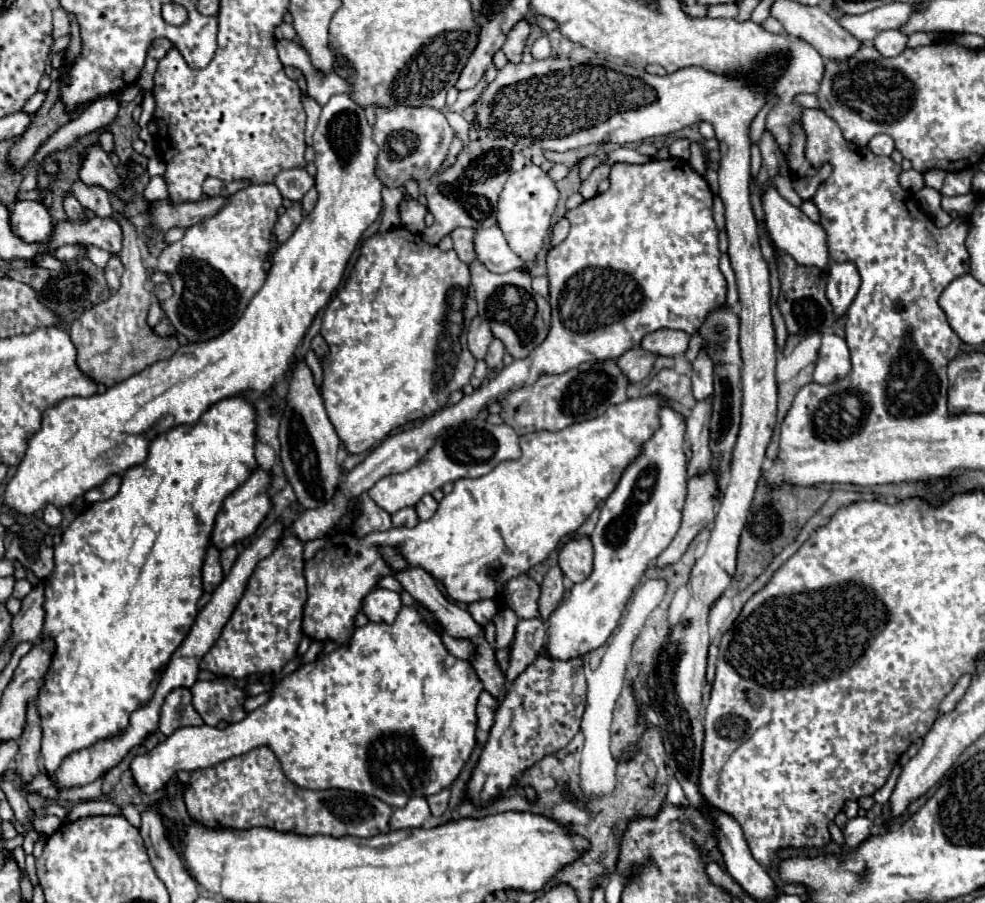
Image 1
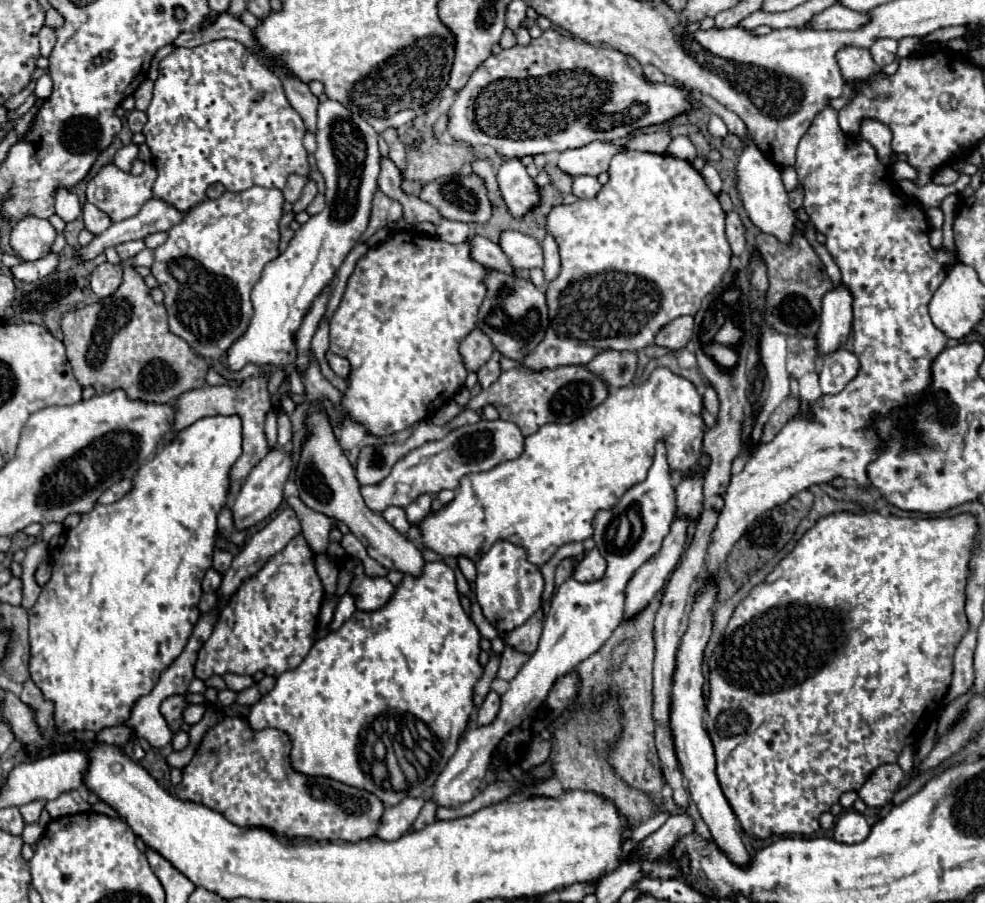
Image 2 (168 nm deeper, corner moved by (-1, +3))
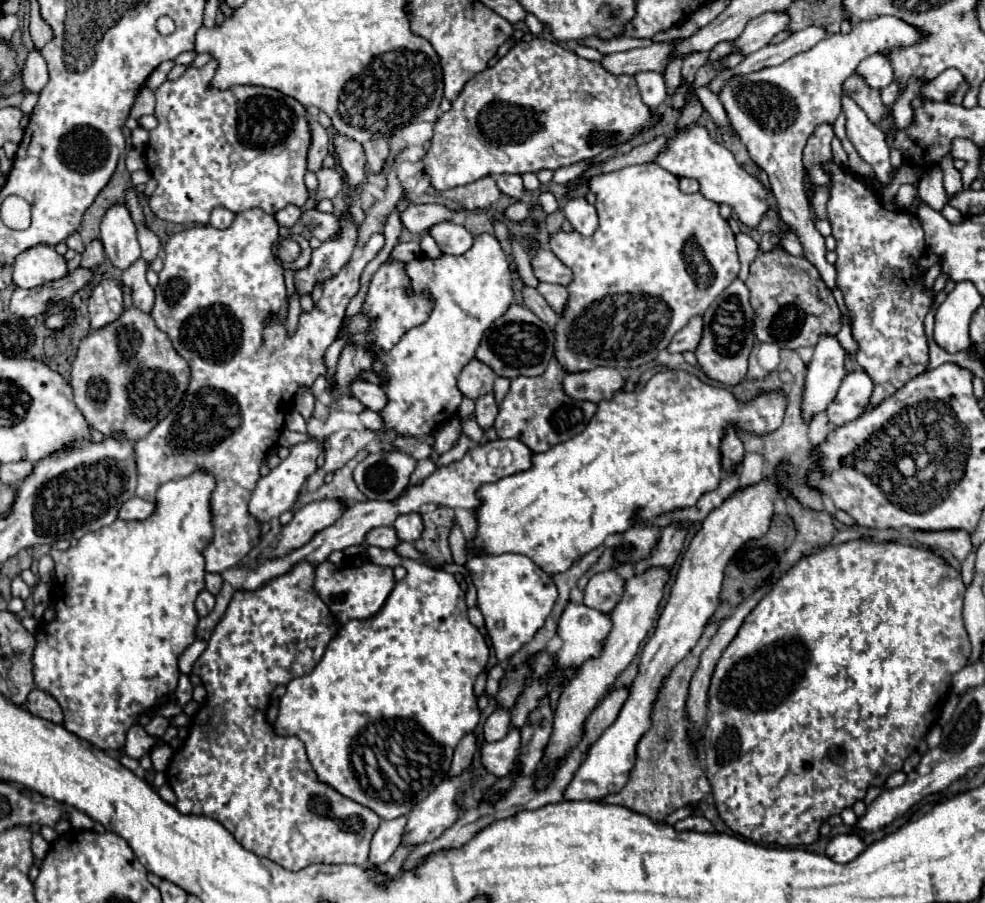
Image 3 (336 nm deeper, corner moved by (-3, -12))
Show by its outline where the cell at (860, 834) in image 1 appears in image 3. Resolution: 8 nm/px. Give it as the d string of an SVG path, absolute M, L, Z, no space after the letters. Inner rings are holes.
M848 833L848 835L836 835L828 847L826 847L826 857L834 859L836 863L850 863L864 851L864 843L858 835Z

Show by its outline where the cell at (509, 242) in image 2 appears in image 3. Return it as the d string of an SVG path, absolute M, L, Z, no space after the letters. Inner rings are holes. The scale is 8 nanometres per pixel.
M540 249L532 253L532 267L534 267L538 281L558 283L558 285L568 287L574 279L572 271L548 249Z

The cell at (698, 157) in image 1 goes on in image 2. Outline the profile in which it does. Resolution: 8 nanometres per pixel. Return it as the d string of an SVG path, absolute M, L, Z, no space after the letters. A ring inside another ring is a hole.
M706 164L704 168L702 168L702 178L706 180L706 184L708 184L708 188L714 192L714 194L718 194L720 192L720 188L722 188L722 180L720 180L720 176L718 176L718 172L714 170L714 166L712 164Z

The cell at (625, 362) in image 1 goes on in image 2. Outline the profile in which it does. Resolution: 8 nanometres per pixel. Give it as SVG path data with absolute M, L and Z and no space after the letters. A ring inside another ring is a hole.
M602 352L592 362L588 362L586 368L602 376L610 388L622 388L632 384L634 380L634 374L638 368L638 354L636 352Z

